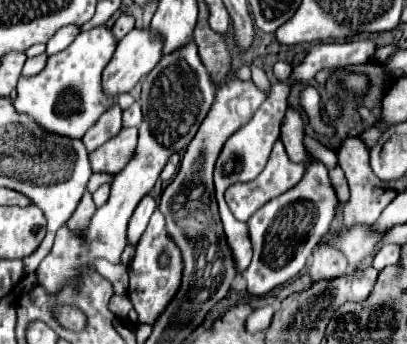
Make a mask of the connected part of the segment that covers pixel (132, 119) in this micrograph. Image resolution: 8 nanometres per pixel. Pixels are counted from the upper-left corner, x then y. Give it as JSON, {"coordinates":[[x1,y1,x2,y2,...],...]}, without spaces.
{"coordinates":[[136,102,134,106,130,106,128,110,124,110,124,114,122,114,122,126,124,126,124,128,138,126,140,120,142,120,142,112,140,112,140,108,138,108,138,102]]}

